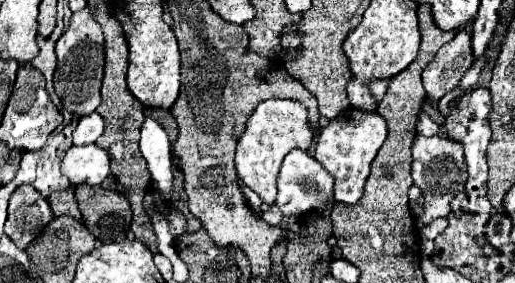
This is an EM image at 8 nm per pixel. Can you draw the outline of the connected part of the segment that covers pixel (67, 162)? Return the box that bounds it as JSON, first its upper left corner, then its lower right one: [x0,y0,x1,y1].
[62,145,110,185]

